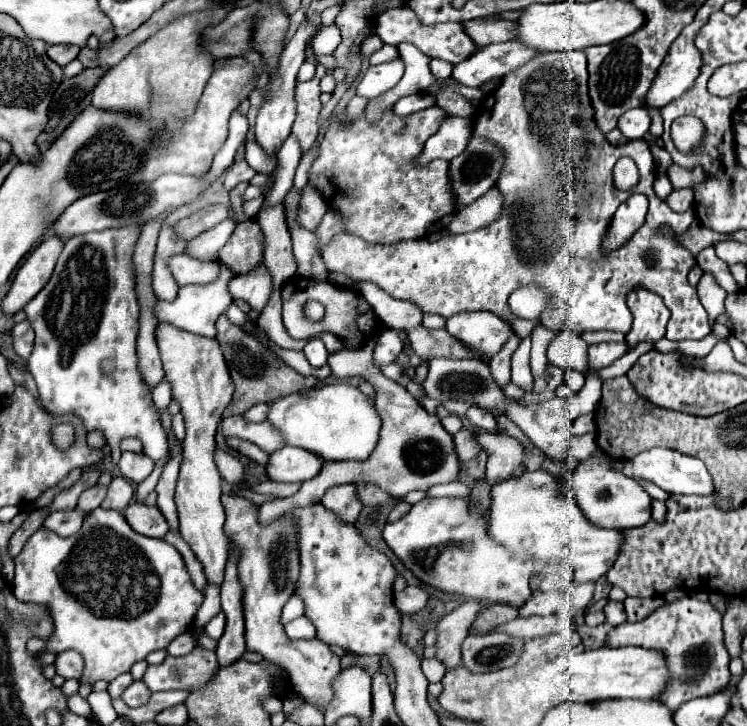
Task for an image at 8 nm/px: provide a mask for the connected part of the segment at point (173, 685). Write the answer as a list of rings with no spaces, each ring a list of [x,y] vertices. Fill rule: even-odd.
[[[193,648],[187,656],[167,656],[161,664],[149,666],[143,682],[151,692],[161,690],[197,690],[205,686],[219,670],[215,652],[205,648]]]

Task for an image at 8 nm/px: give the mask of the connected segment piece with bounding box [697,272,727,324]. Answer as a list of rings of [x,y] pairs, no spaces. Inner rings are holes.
[[[703,272],[699,284],[697,284],[697,294],[703,304],[703,308],[709,312],[709,322],[715,324],[715,318],[723,314],[723,300],[727,292],[715,282],[715,278],[709,272]]]

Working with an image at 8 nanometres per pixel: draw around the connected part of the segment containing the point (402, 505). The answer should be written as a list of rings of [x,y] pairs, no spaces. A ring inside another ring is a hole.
[[[399,500],[399,502],[393,506],[393,510],[389,512],[389,522],[395,522],[395,520],[403,518],[409,510],[411,510],[411,504],[405,502],[405,500]]]

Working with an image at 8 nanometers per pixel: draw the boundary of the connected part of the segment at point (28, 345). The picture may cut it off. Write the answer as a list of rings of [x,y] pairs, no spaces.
[[[27,320],[15,324],[15,328],[13,328],[13,348],[25,360],[29,358],[29,354],[33,350],[33,338],[35,338],[35,334],[33,334],[33,328]]]

